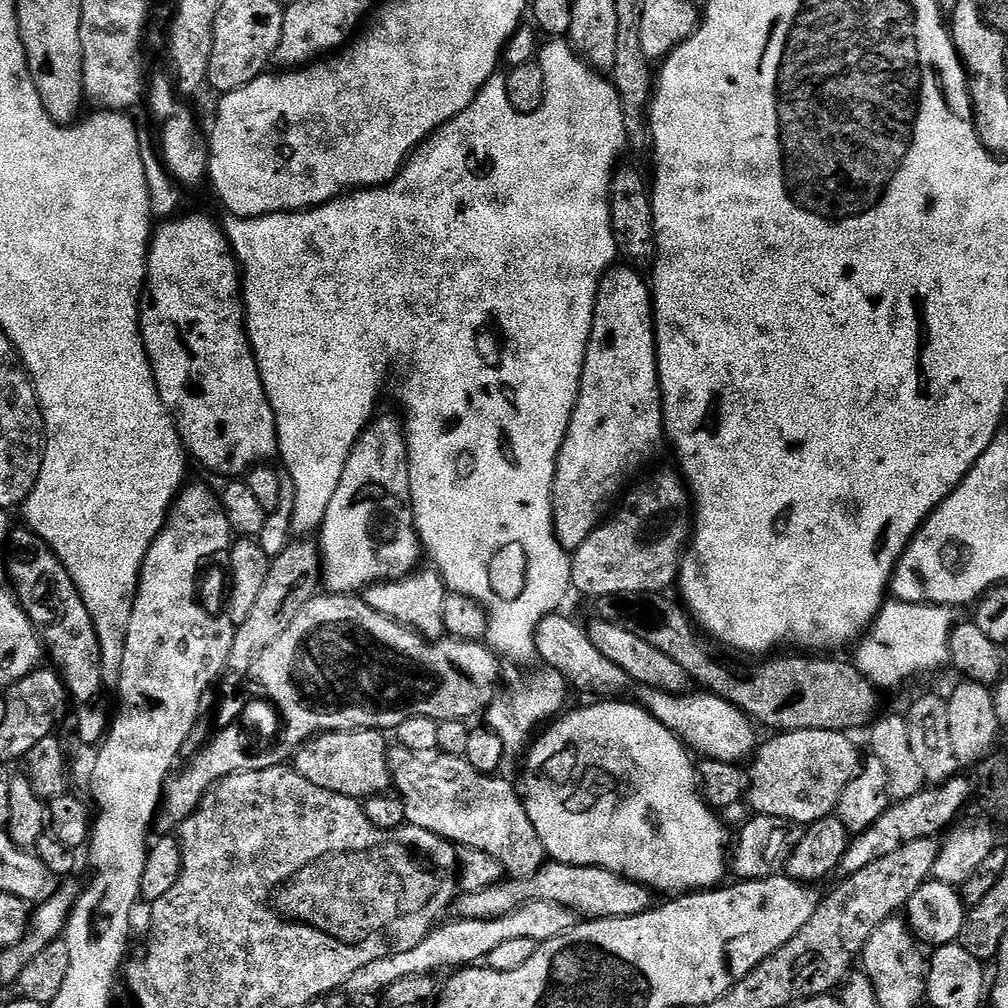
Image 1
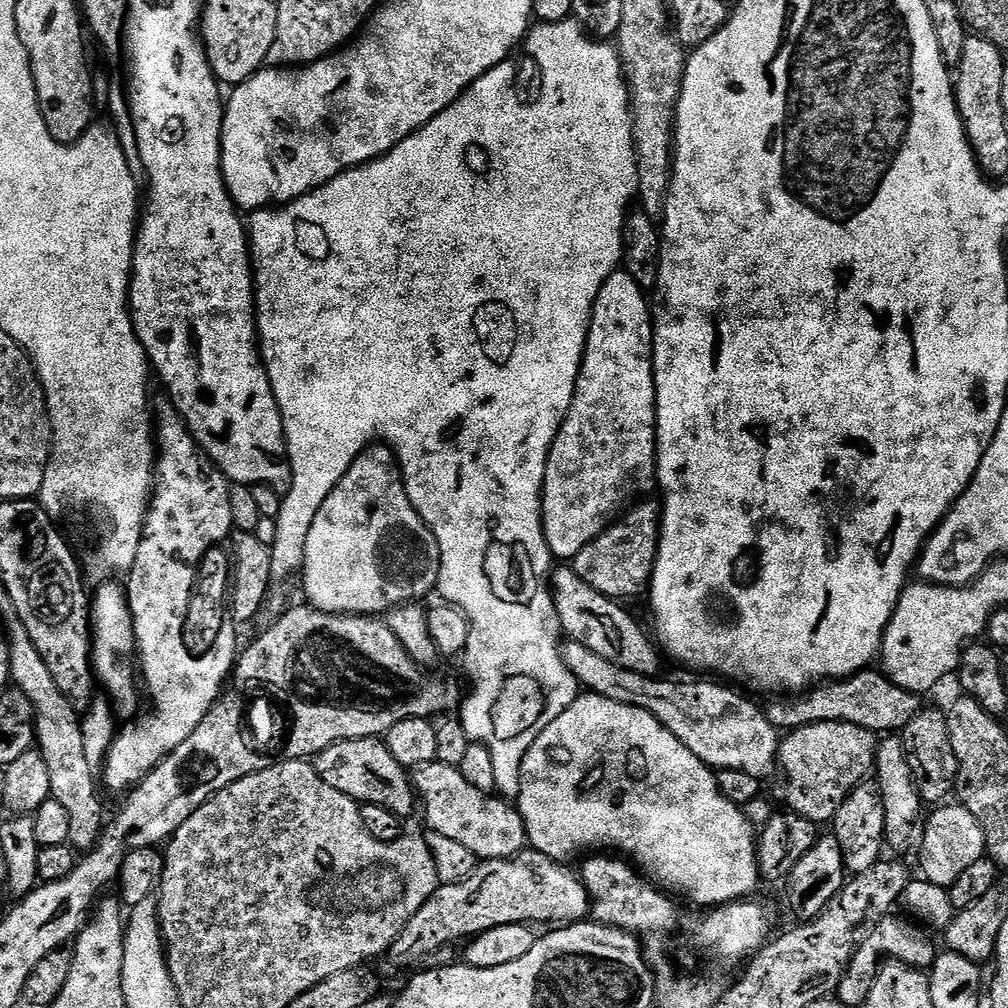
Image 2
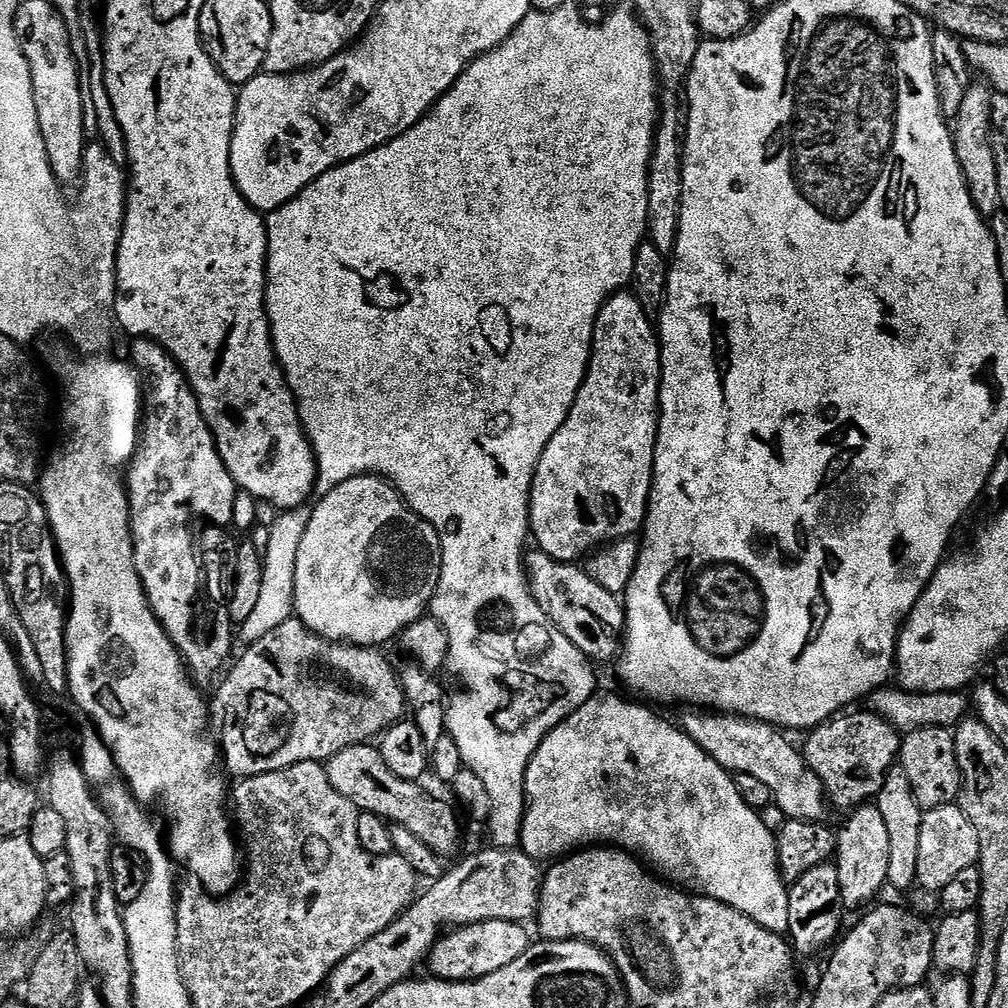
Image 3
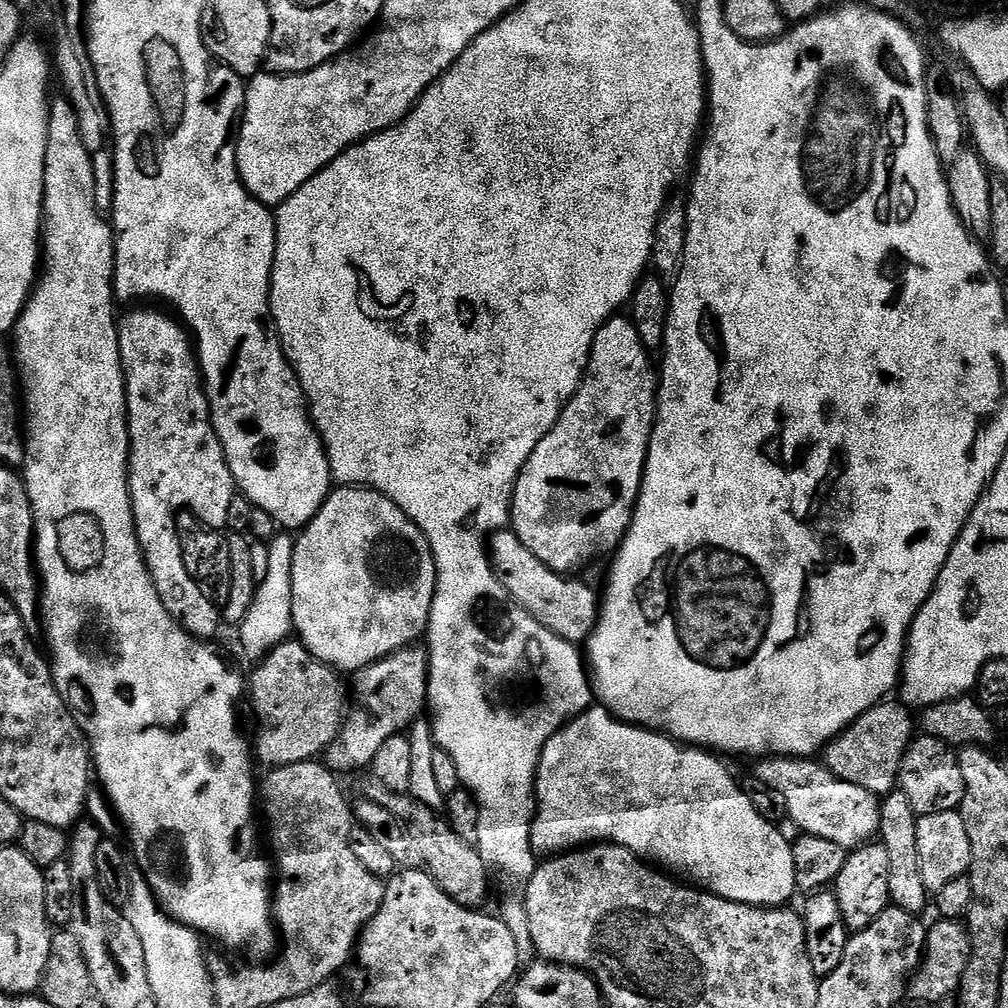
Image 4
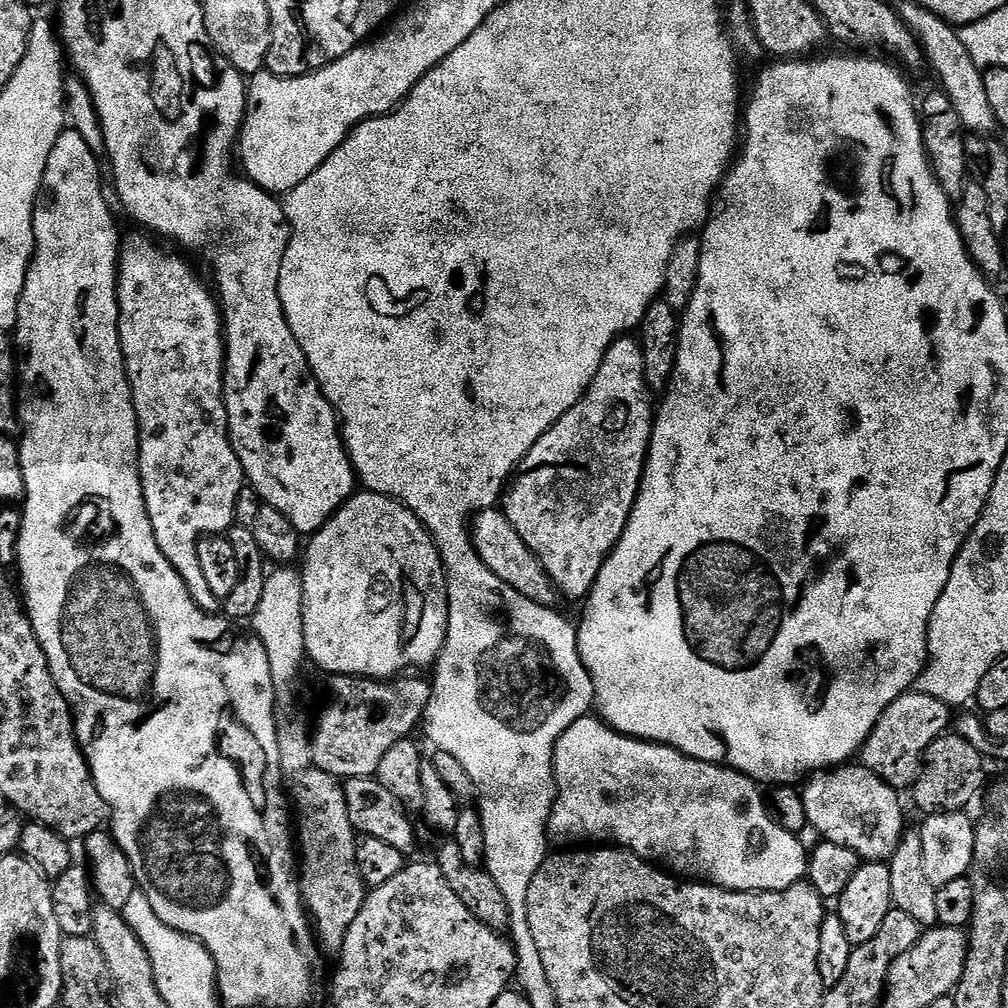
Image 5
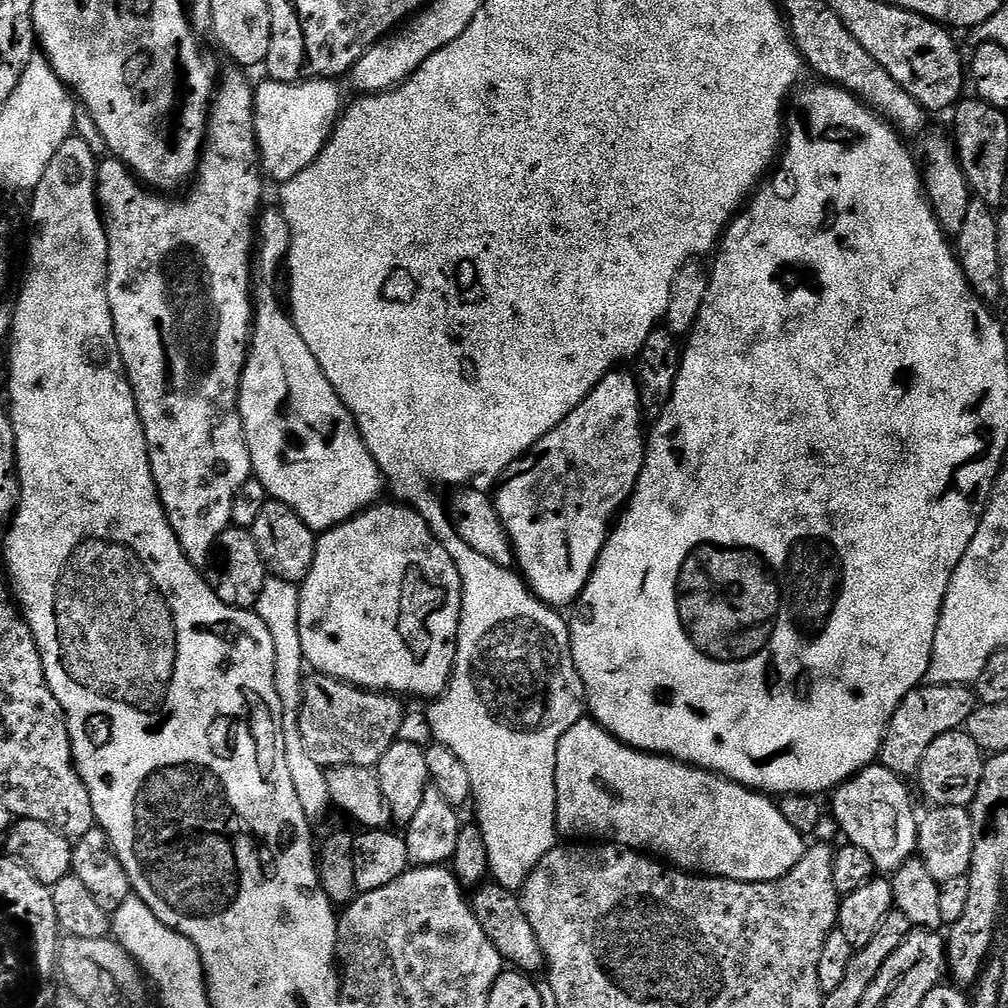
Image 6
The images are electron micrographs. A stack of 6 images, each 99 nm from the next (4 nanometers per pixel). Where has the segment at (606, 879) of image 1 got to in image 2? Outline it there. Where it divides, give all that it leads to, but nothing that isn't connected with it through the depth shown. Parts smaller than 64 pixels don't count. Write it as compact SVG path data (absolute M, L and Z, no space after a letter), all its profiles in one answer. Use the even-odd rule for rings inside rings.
M525 850L520 853L518 856L513 856L510 860L486 860L476 865L476 871L470 874L470 878L466 878L462 882L457 884L440 884L437 887L436 893L432 895L422 906L422 910L418 910L418 914L414 914L414 918L410 920L402 930L402 934L397 940L392 943L392 947L388 949L386 956L387 959L392 959L394 963L401 964L404 968L415 969L417 966L415 964L420 964L423 962L427 956L435 957L444 949L447 949L449 946L452 946L455 940L464 940L467 941L473 936L481 936L486 930L494 930L498 926L510 926L511 924L527 924L529 926L537 926L536 924L548 924L553 920L553 925L556 926L567 926L569 924L574 924L580 921L583 921L585 917L589 915L590 912L590 897L586 886L584 885L583 879L579 875L576 876L574 873L568 869L569 865L567 863L551 860L546 854L537 852L535 850Z

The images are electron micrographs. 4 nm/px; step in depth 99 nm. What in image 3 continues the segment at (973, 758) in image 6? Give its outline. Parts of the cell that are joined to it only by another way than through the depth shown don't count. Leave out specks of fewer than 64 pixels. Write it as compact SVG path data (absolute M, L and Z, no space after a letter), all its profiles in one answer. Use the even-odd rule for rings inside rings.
M916 728L903 737L898 764L910 778L914 798L927 810L955 804L960 799L962 777L956 753L956 734L951 728Z

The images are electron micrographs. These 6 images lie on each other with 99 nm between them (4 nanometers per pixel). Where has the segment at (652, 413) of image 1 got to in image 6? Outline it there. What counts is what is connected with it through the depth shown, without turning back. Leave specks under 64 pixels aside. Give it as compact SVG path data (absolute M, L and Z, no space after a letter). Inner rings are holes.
M620 371L608 372L557 428L512 463L504 471L503 483L494 492L496 509L512 539L516 564L523 579L541 602L557 610L563 609L563 604L575 605L576 599L584 593L608 533L636 491L640 471L644 469L646 413L640 407L635 375L631 371Z

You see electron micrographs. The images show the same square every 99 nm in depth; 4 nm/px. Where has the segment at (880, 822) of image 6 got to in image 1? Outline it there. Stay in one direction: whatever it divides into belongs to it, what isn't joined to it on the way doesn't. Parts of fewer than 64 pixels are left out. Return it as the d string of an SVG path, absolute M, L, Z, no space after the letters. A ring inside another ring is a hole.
M560 615L547 616L536 627L536 656L544 659L551 671L562 674L575 691L577 688L580 692L597 692L600 698L619 697L616 695L630 684L622 666L614 666L614 662L610 662L610 658L590 642L583 623L575 624L570 617ZM643 686L635 689L635 699L639 701L642 707L651 713L656 720L662 722L664 726L675 733L681 741L693 752L700 753L701 757L711 760L720 760L730 763L741 763L742 758L747 759L757 747L758 739L756 740L756 726L752 718L745 715L740 708L734 706L725 699L718 698L712 692L699 691L694 695L694 692L689 694L672 694L657 689L645 688Z

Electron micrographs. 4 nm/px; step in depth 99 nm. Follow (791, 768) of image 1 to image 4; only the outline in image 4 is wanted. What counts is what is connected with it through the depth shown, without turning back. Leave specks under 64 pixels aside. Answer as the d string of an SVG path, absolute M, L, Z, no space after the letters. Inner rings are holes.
M881 702L866 710L826 749L826 767L839 779L857 784L883 798L897 787L904 756L914 739L912 716L903 703Z

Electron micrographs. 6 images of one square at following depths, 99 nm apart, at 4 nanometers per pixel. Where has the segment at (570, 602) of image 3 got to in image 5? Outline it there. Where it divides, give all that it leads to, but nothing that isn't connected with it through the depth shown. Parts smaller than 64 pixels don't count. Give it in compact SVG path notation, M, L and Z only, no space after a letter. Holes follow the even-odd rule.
M499 507L477 512L470 521L470 531L474 550L478 554L478 558L482 558L482 562L486 566L486 570L490 570L490 574L502 578L502 582L506 582L506 586L518 590L518 594L530 598L530 602L538 602L549 610L557 607L558 589L556 585L546 574L542 562L538 562L538 558L532 553L530 546L526 546L526 542L522 542L518 530L514 530L514 526L510 526L510 522Z

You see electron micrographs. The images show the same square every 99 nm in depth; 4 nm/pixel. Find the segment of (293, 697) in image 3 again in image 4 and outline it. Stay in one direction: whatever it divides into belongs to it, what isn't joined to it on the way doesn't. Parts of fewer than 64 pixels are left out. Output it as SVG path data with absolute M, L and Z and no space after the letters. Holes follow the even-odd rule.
M296 638L285 640L278 645L276 651L269 652L257 664L260 665L253 670L252 680L250 676L250 696L252 692L252 708L256 711L256 724L260 727L256 744L254 740L259 759L261 756L268 766L279 766L316 760L319 752L320 755L327 753L328 747L340 737L350 711L350 692L346 687L345 677L331 665L323 664Z

